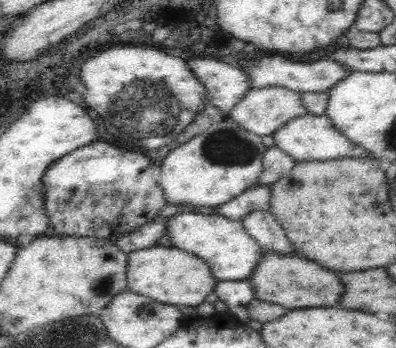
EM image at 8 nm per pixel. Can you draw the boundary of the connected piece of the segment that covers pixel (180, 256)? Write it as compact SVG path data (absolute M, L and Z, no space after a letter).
M155 245L127 253L126 283L130 291L173 306L198 306L217 284L210 266L191 252Z

